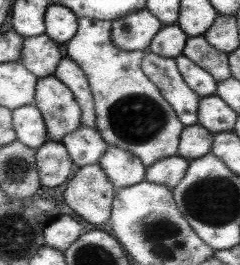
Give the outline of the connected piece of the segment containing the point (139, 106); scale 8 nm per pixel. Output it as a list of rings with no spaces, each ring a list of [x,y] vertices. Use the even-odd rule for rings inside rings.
[[[77,18],[77,32],[67,41],[67,57],[86,76],[94,101],[95,128],[102,140],[132,153],[147,168],[163,157],[176,156],[183,125],[158,88],[140,70],[145,53],[116,48],[110,40],[110,23]]]

